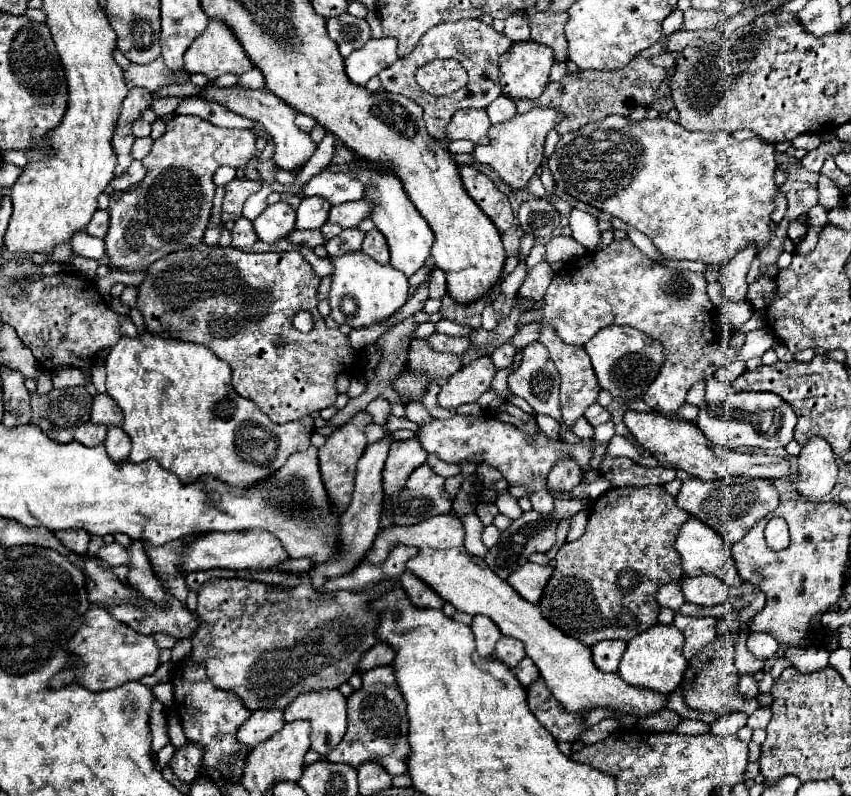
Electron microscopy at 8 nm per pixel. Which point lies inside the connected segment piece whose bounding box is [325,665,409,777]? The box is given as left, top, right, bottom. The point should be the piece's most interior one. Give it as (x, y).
(377, 727)

